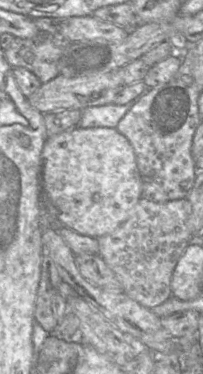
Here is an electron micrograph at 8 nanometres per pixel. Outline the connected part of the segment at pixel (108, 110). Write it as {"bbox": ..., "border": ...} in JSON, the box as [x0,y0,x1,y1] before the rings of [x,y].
{"bbox":[77,95,143,128],"border":[[[143,95],[138,96],[137,98],[133,99],[129,103],[125,105],[115,105],[115,104],[108,104],[102,106],[93,106],[87,107],[81,110],[81,119],[77,126],[80,128],[94,128],[94,127],[105,127],[105,128],[116,128],[119,121],[123,118],[123,116],[135,105],[139,99]]]}

